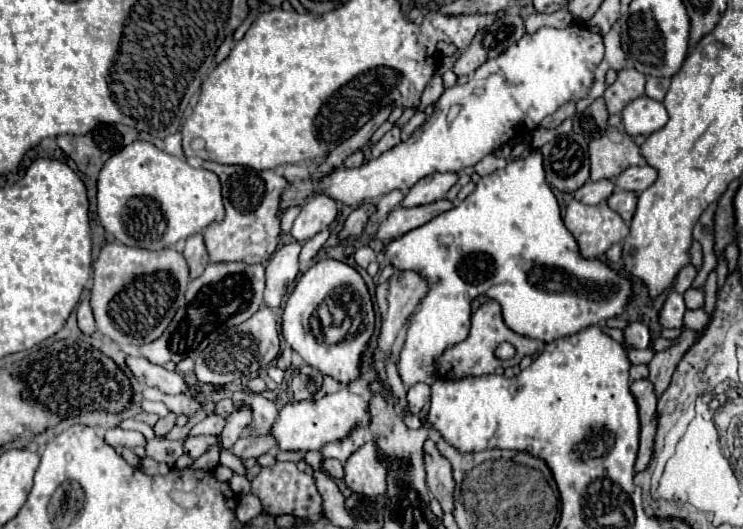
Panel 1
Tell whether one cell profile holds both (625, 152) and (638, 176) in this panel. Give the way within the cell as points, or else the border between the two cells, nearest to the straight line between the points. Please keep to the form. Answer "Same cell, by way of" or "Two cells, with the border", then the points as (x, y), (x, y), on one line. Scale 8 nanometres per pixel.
Two cells, with the border (614, 179), (618, 178), (628, 167), (644, 166), (647, 164)

